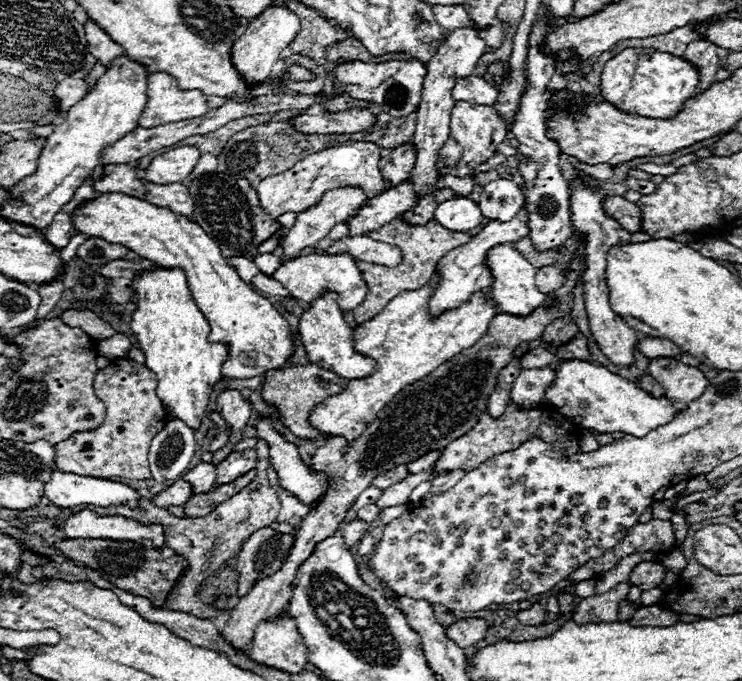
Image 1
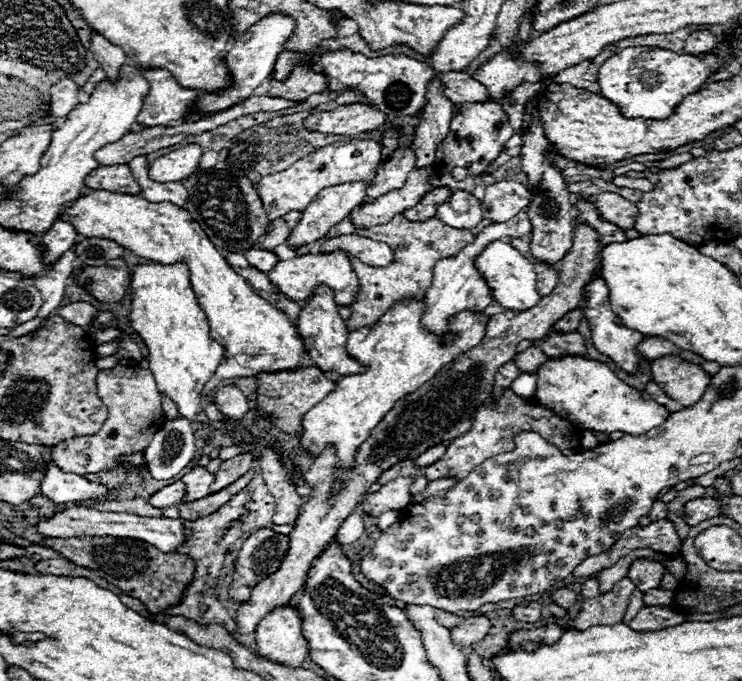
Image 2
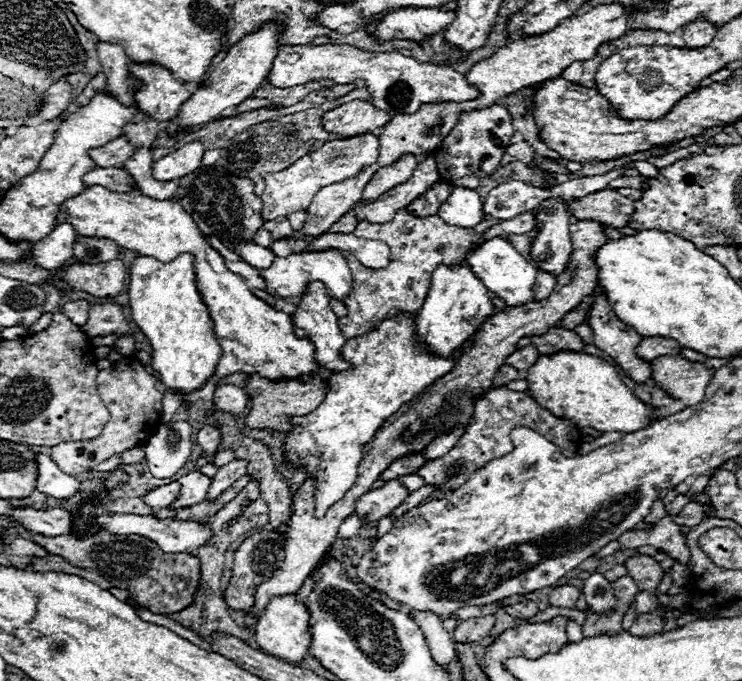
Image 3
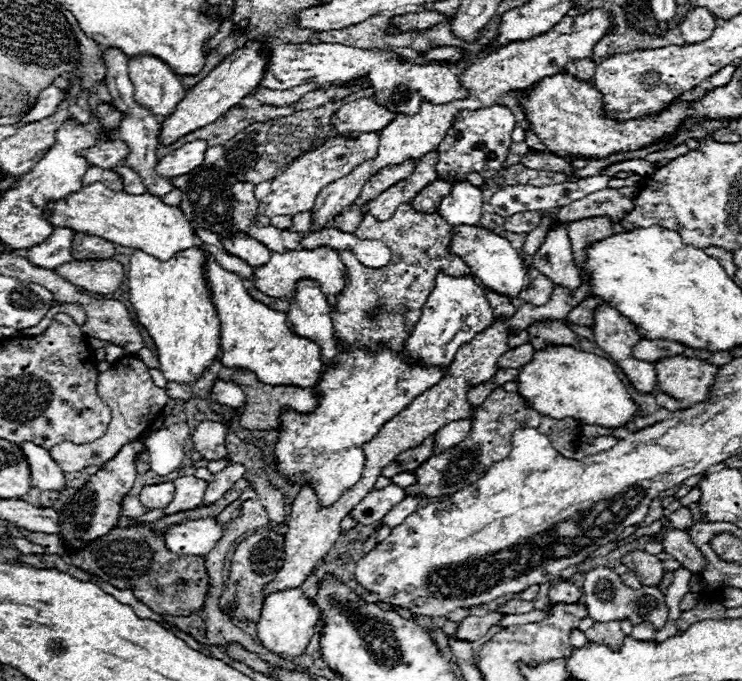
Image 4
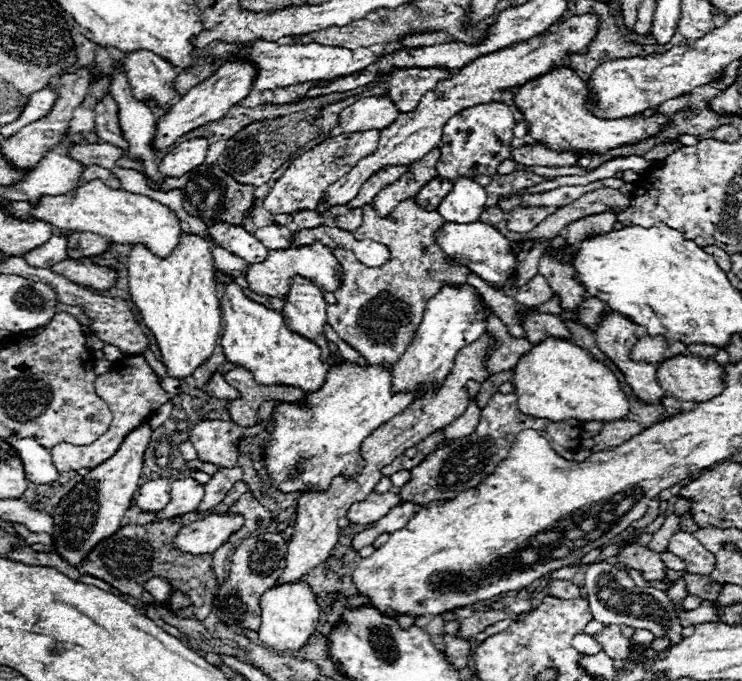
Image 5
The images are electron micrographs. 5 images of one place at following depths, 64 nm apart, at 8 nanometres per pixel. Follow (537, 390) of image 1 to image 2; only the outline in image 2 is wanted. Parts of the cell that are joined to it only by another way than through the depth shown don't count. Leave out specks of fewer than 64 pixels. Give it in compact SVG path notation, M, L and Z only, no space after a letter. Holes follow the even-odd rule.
M520 374L512 384L510 390L516 392L522 398L534 400L534 392L536 392L536 376L534 374Z

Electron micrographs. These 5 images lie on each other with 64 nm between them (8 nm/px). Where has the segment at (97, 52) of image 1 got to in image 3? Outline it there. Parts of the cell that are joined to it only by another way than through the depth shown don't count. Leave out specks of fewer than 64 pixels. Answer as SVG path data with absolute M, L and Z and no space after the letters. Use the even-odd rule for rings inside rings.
M96 42L96 46L110 94L116 96L116 100L120 100L122 104L134 104L134 90L130 88L128 76L130 58L124 54L124 48L106 42Z

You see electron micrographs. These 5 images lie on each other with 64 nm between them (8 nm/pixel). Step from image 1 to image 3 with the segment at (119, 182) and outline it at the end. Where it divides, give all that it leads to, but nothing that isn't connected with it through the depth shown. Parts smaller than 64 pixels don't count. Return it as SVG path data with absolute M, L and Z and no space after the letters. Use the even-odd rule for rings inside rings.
M92 168L92 172L84 174L84 184L94 186L100 184L112 192L130 192L132 190L132 176L120 168Z

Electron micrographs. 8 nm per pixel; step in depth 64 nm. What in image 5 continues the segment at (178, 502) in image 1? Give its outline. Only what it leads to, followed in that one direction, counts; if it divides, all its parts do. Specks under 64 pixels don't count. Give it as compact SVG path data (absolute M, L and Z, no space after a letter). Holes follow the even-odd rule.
M150 480L140 486L134 500L142 512L160 512L170 500L170 482L168 480Z

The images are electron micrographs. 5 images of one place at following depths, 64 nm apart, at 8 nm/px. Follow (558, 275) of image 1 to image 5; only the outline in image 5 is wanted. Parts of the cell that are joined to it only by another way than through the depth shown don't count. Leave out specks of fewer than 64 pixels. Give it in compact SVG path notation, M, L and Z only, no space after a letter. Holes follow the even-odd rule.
M534 276L526 286L522 286L520 290L516 290L512 294L512 298L522 304L522 306L528 306L528 308L536 308L544 302L548 302L552 298L552 290L548 286L548 282L544 280L544 276Z

